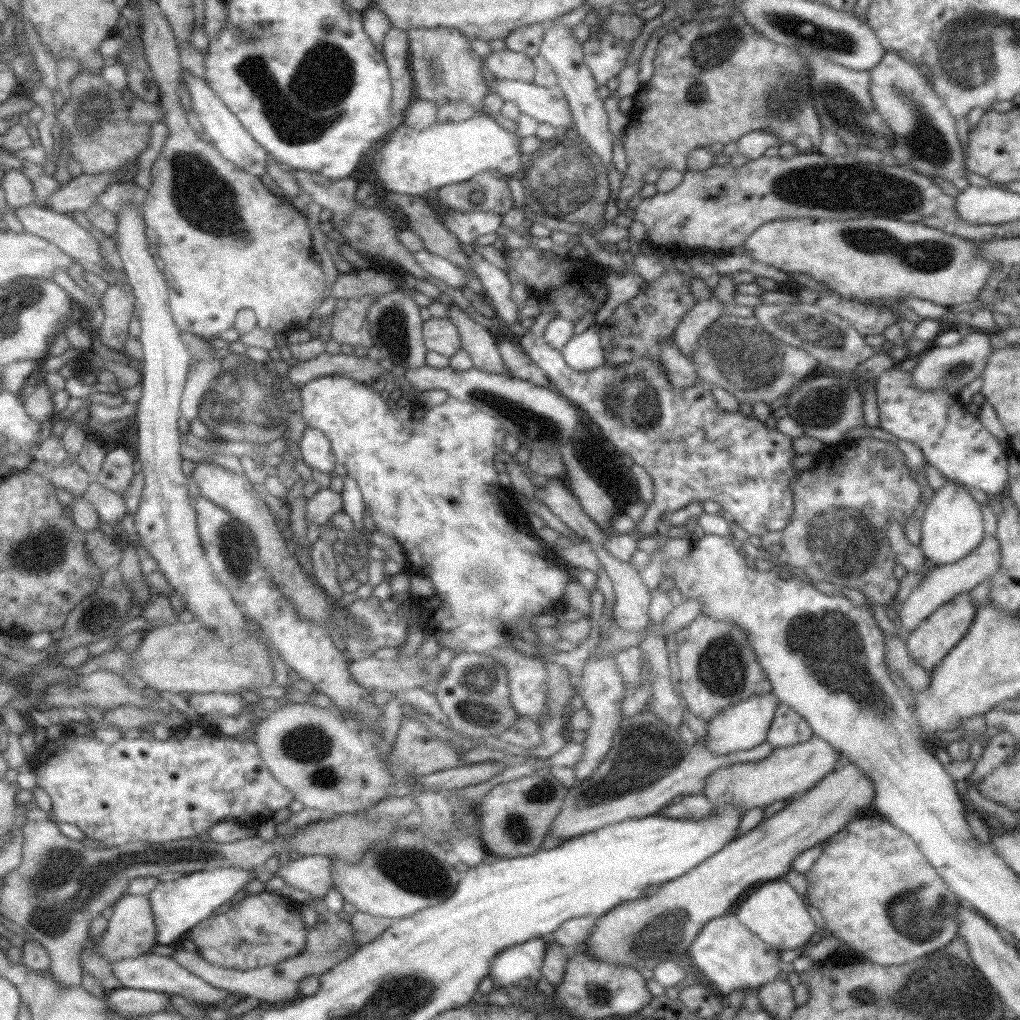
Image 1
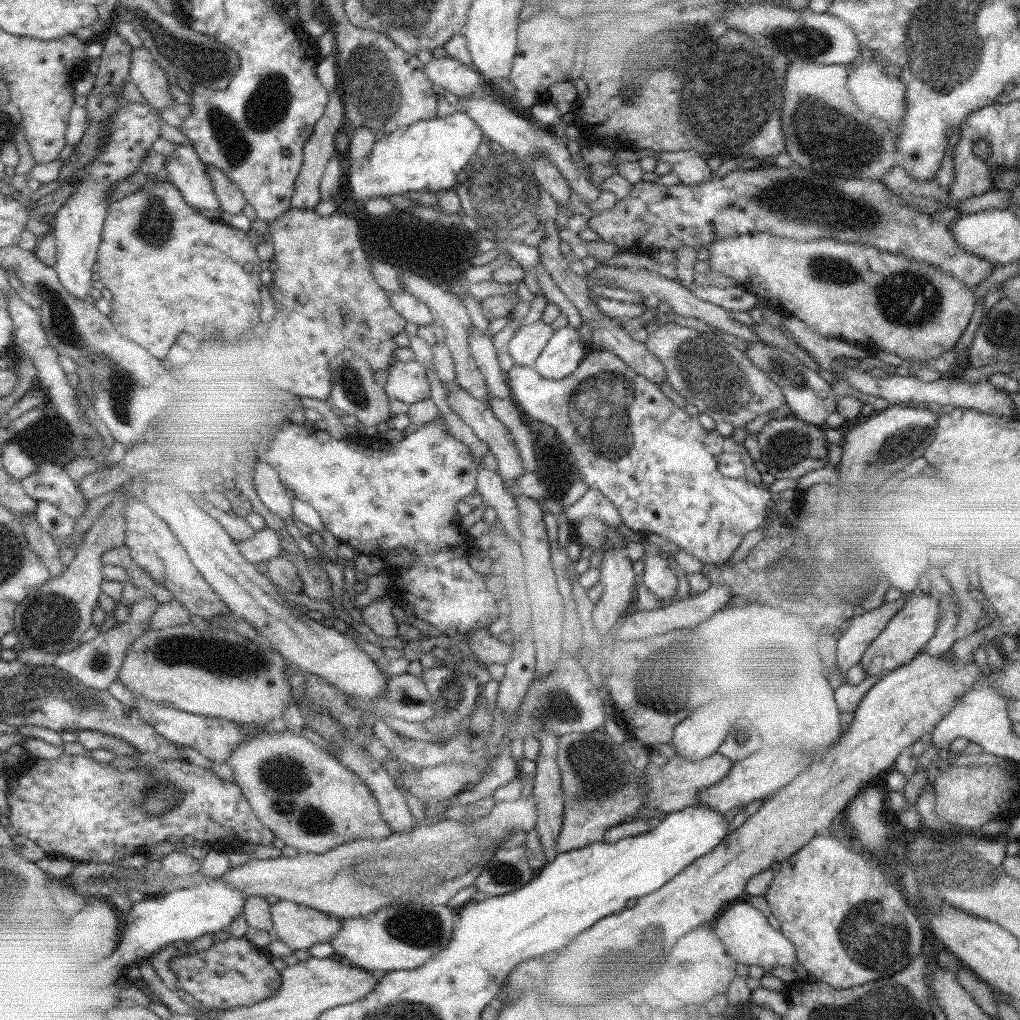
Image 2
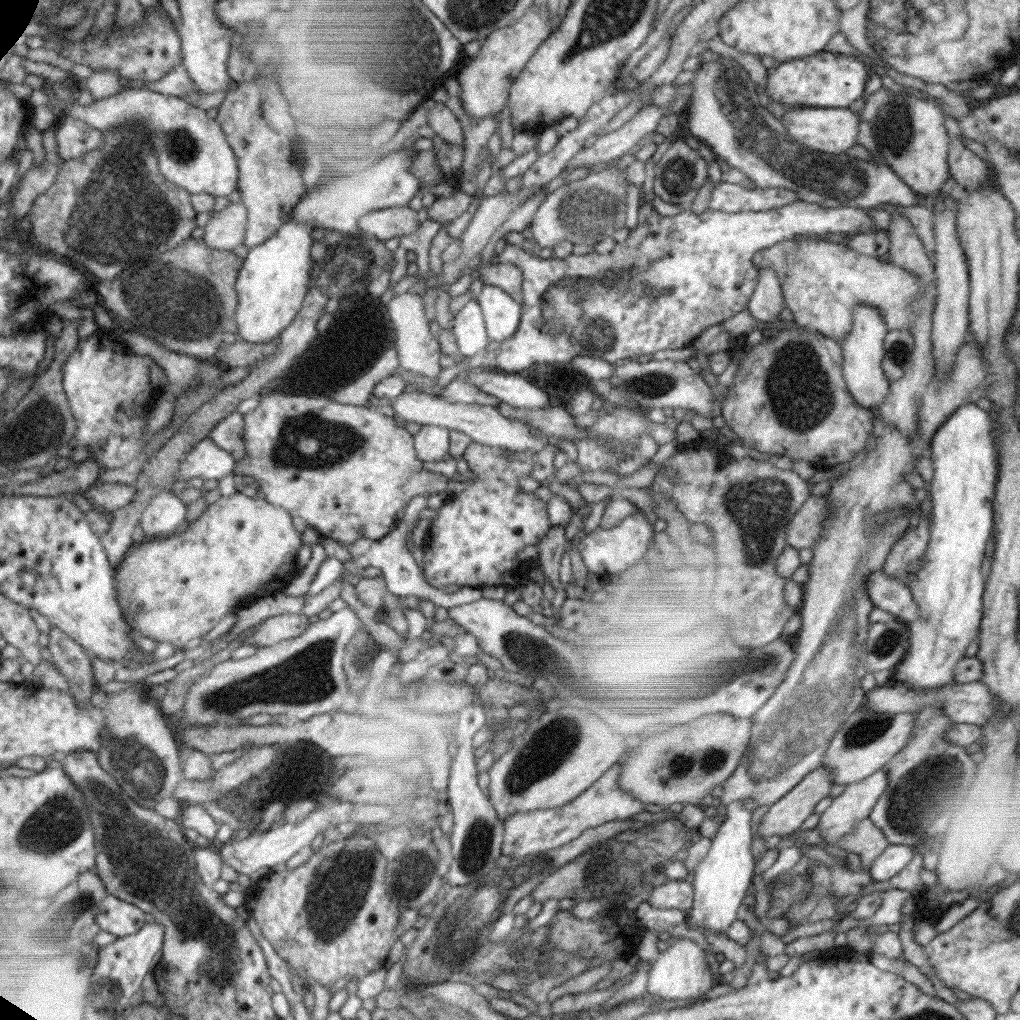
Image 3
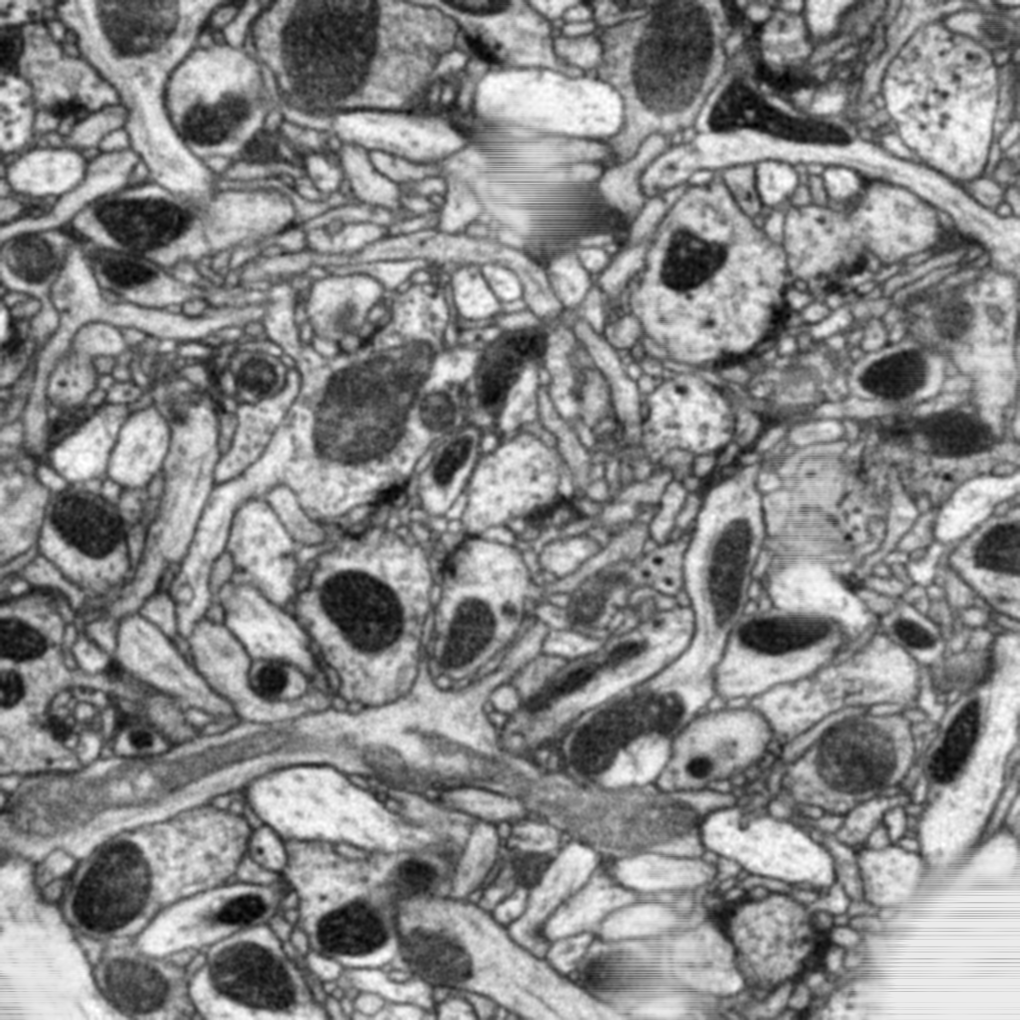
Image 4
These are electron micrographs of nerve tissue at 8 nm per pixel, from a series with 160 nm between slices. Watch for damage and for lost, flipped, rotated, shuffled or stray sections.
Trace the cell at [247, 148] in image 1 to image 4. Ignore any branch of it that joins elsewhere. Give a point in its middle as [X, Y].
[840, 183]

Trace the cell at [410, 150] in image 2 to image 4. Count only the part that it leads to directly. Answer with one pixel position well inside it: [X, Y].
[580, 107]

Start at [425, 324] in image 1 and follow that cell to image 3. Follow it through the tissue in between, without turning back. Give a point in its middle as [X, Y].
[431, 443]

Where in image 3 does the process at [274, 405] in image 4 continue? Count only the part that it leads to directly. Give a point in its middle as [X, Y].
[729, 198]

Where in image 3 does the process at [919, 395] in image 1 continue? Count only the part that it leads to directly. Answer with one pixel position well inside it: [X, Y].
[827, 81]

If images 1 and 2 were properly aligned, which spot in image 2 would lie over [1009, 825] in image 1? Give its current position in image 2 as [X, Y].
[951, 847]

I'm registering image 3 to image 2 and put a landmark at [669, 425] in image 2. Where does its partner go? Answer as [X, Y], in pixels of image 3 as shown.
[614, 275]

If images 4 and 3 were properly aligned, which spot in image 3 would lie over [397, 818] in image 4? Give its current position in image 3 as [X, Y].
[948, 523]

